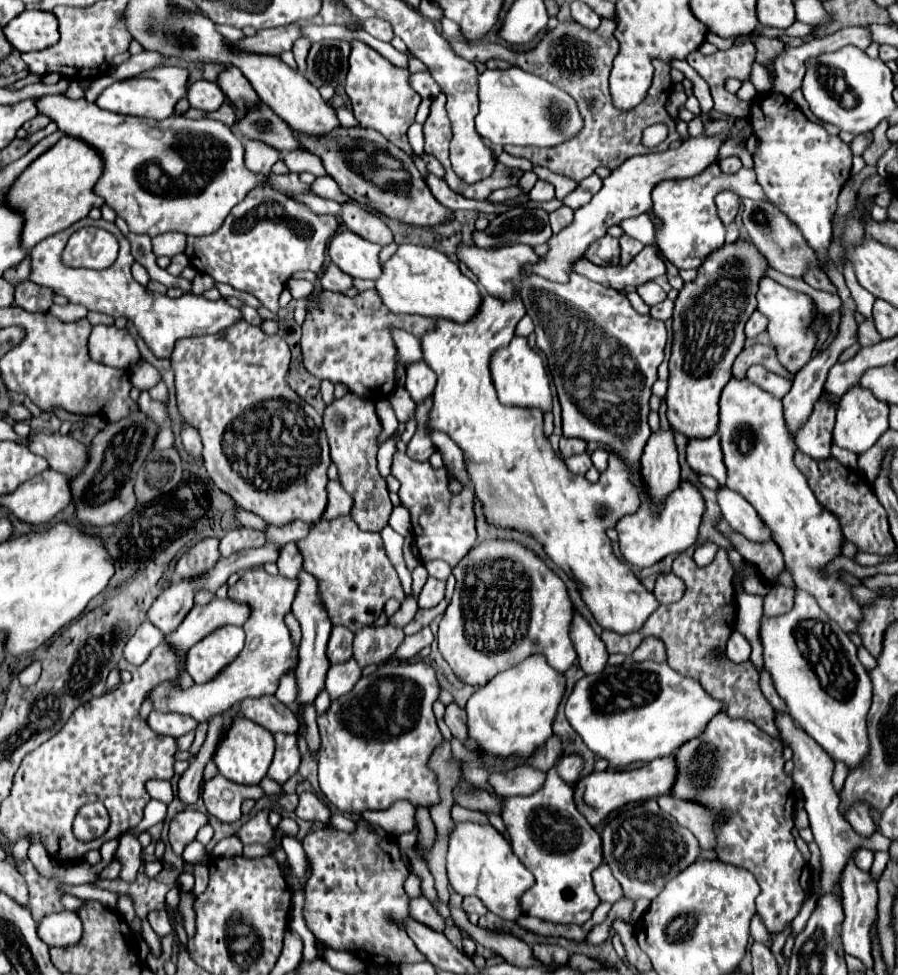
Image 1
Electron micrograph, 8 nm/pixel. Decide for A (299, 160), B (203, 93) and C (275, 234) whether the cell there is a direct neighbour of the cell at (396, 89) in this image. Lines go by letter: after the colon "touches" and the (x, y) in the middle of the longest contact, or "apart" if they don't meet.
A: apart
B: apart
C: apart

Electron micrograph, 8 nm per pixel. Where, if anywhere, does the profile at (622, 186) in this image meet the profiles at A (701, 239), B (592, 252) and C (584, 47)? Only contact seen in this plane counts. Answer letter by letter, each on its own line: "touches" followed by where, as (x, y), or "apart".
A: touches (676, 178)
B: touches (592, 243)
C: touches (640, 154)

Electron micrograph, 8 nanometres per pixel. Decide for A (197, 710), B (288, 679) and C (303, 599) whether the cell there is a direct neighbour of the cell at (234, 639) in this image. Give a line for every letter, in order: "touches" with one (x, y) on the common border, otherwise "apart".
A: touches (229, 662)
B: apart
C: apart

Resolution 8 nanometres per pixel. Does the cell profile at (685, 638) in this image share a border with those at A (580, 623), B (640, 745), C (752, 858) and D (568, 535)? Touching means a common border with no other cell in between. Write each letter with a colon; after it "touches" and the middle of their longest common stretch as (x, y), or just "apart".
A: touches (604, 645)
B: touches (698, 682)
C: touches (745, 719)
D: touches (634, 631)

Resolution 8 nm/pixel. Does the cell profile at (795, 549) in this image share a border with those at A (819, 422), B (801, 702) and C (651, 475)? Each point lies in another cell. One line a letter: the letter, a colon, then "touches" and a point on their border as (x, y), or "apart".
A: touches (795, 443)
B: touches (822, 609)
C: apart

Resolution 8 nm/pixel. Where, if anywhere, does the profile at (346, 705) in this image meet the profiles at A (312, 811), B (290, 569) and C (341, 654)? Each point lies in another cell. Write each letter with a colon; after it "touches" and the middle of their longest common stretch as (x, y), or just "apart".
A: touches (326, 801)
B: apart
C: apart

